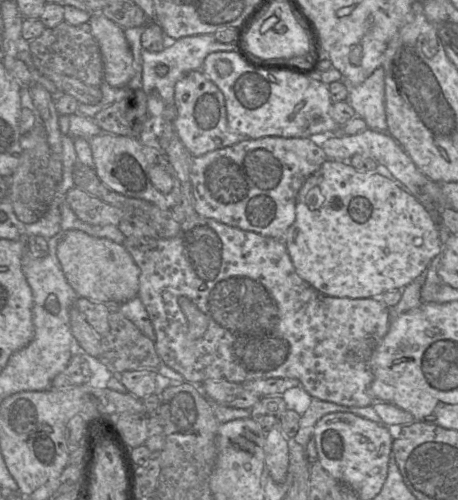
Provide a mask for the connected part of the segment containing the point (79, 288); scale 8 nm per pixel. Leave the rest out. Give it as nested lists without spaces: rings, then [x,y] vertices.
[[[81,230],[67,231],[57,245],[63,274],[78,297],[112,308],[138,296],[140,270],[123,244],[93,237]]]

